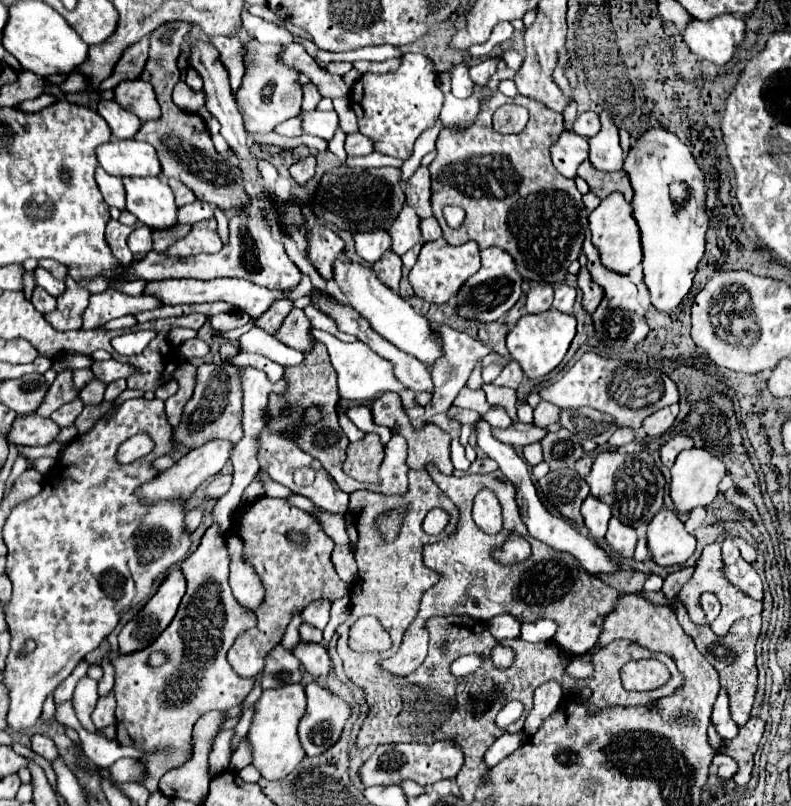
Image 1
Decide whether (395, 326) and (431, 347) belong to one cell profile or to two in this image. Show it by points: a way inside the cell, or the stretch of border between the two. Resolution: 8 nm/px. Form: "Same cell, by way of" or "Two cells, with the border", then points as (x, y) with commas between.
Same cell, by way of (411, 343)

